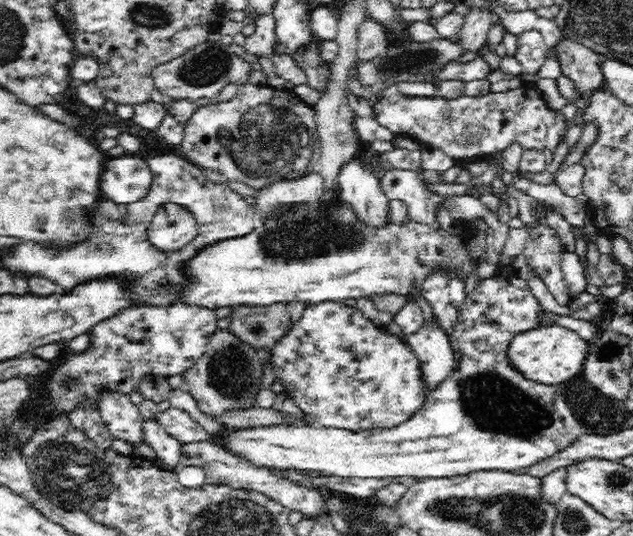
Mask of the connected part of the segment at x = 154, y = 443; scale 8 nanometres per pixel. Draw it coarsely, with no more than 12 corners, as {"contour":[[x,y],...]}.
{"contour":[[143,417],[143,442],[164,469],[179,466],[183,444],[156,417]]}

